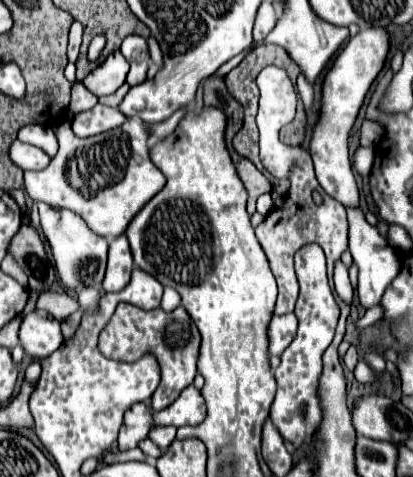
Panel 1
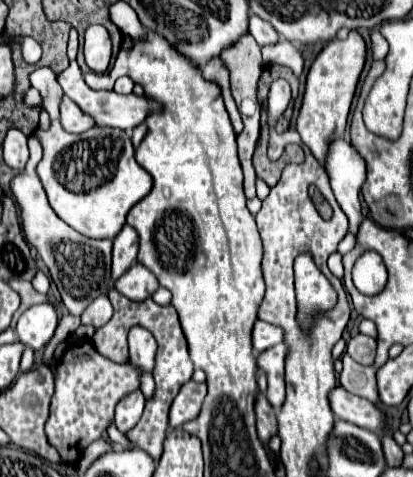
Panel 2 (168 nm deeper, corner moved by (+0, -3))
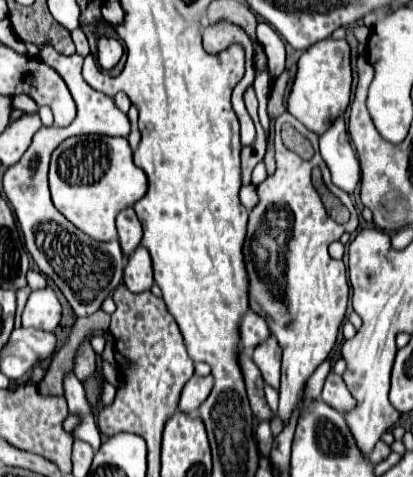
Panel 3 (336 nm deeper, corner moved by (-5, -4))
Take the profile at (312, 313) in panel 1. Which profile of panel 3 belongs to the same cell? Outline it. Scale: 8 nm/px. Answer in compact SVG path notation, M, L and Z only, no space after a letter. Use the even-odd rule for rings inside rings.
M270 336L252 352L252 360L260 368L264 382L268 382L274 390L280 388L280 354L282 350L274 336Z

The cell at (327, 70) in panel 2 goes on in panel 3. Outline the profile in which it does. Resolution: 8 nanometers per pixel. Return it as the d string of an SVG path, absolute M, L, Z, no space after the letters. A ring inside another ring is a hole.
M326 38L308 48L300 56L296 80L288 96L288 112L296 116L310 132L322 136L334 120L344 116L350 104L350 88L352 88L350 44L346 40Z

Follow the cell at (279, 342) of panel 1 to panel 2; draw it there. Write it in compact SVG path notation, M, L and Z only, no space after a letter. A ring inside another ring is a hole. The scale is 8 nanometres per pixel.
M261 319L255 321L253 325L253 333L251 333L251 341L253 341L253 351L255 355L259 355L261 351L281 343L281 329L271 325L271 323L265 323Z

